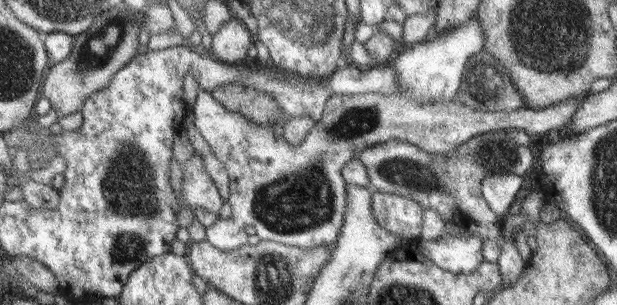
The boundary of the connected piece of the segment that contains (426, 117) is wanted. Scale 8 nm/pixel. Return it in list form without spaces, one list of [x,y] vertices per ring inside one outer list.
[[[200,88],[194,106],[194,125],[207,141],[211,151],[224,163],[229,179],[230,204],[232,213],[229,220],[218,218],[205,232],[205,240],[222,251],[238,249],[246,243],[245,229],[252,225],[256,235],[261,240],[282,242],[284,245],[298,246],[300,249],[310,249],[336,243],[341,235],[341,228],[345,223],[347,213],[346,190],[348,185],[342,177],[342,166],[348,163],[361,149],[391,139],[408,141],[410,145],[417,145],[426,153],[449,153],[462,142],[470,141],[481,133],[492,132],[494,129],[507,131],[508,129],[524,129],[526,133],[545,133],[552,129],[561,129],[569,122],[575,109],[592,94],[588,90],[584,95],[571,97],[560,104],[547,108],[532,109],[523,107],[514,111],[490,111],[489,109],[475,109],[473,104],[455,100],[444,102],[412,101],[404,96],[382,95],[381,93],[359,93],[358,95],[330,96],[325,103],[322,117],[316,121],[311,132],[298,145],[290,145],[283,136],[276,136],[272,127],[264,127],[248,120],[238,111],[226,109],[213,97],[210,91]]]

